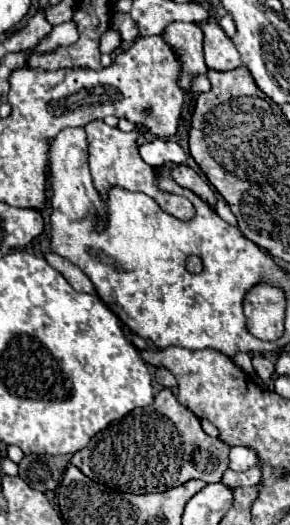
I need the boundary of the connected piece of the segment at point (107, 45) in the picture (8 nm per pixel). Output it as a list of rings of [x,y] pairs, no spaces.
[[[107,29],[101,35],[101,53],[113,53],[121,45],[121,35],[115,29]]]

